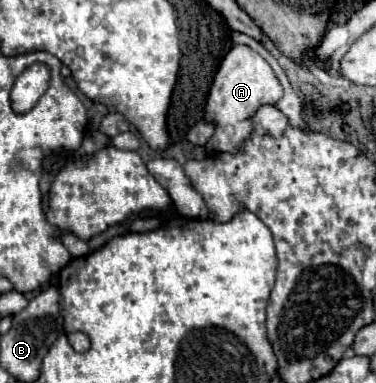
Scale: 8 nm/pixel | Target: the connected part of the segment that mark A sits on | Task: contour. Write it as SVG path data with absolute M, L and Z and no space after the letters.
M235 45L225 55L213 79L213 85L209 89L209 97L205 105L205 119L209 119L209 123L215 125L215 133L213 133L213 139L205 147L215 153L239 151L241 143L249 137L253 129L249 123L255 111L263 105L275 105L281 99L281 95L283 95L283 87L273 75L269 63L247 45Z

